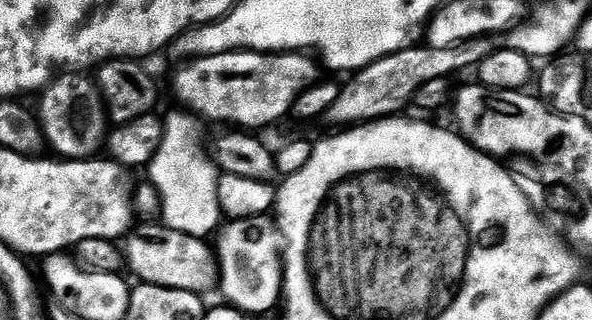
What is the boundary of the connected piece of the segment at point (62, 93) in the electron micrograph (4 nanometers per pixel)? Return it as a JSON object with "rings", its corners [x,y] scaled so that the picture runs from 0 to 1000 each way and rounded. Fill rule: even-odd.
{"rings":[[[101,234],[73,281],[64,375],[71,394],[76,444],[96,466],[108,497],[149,497],[169,450],[179,441],[179,344],[164,256],[149,234]]]}

